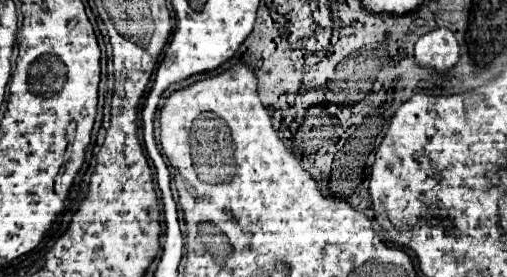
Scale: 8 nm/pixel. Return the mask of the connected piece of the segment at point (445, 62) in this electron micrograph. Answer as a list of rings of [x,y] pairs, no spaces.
[[[439,27],[419,37],[415,43],[415,59],[423,67],[431,69],[451,69],[459,59],[459,43],[453,35],[453,31]]]

